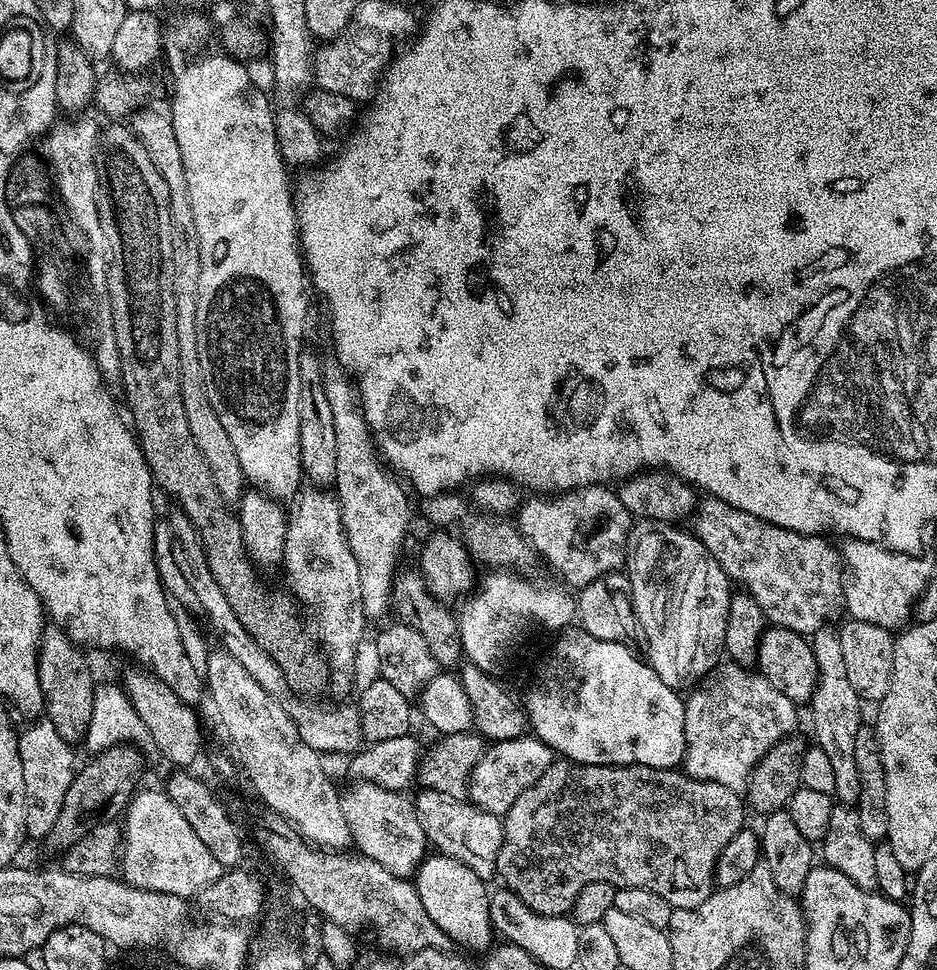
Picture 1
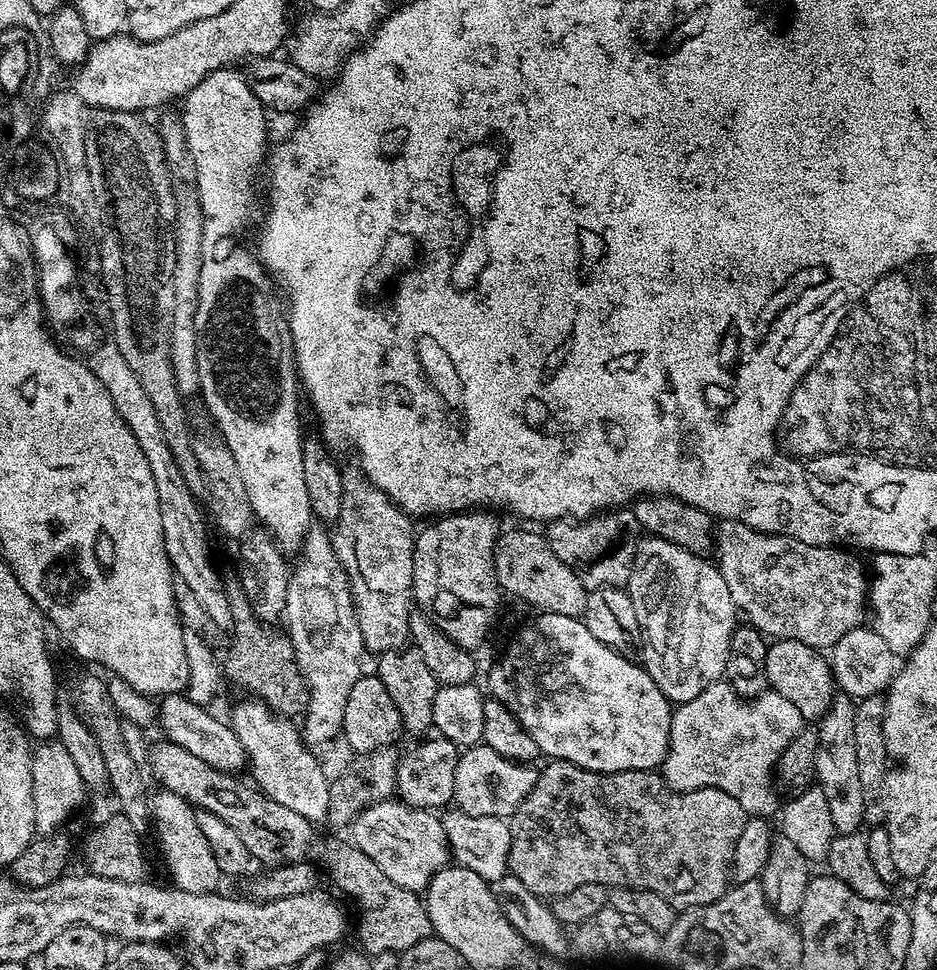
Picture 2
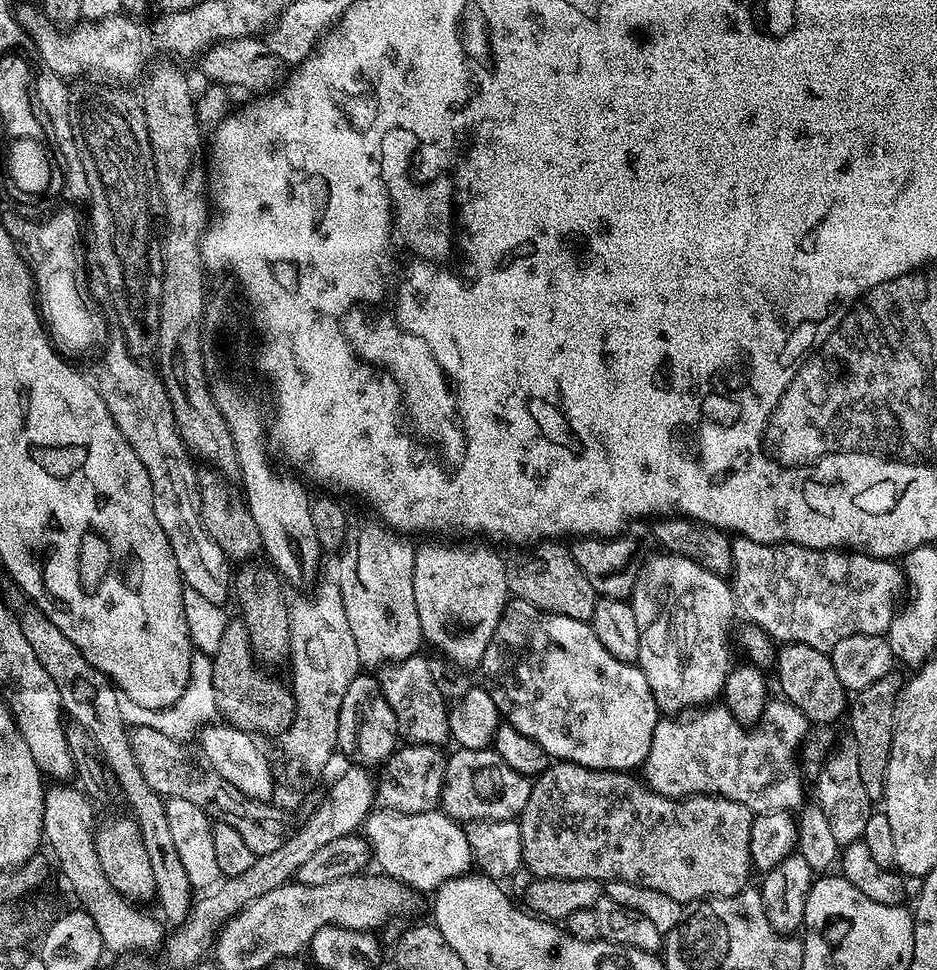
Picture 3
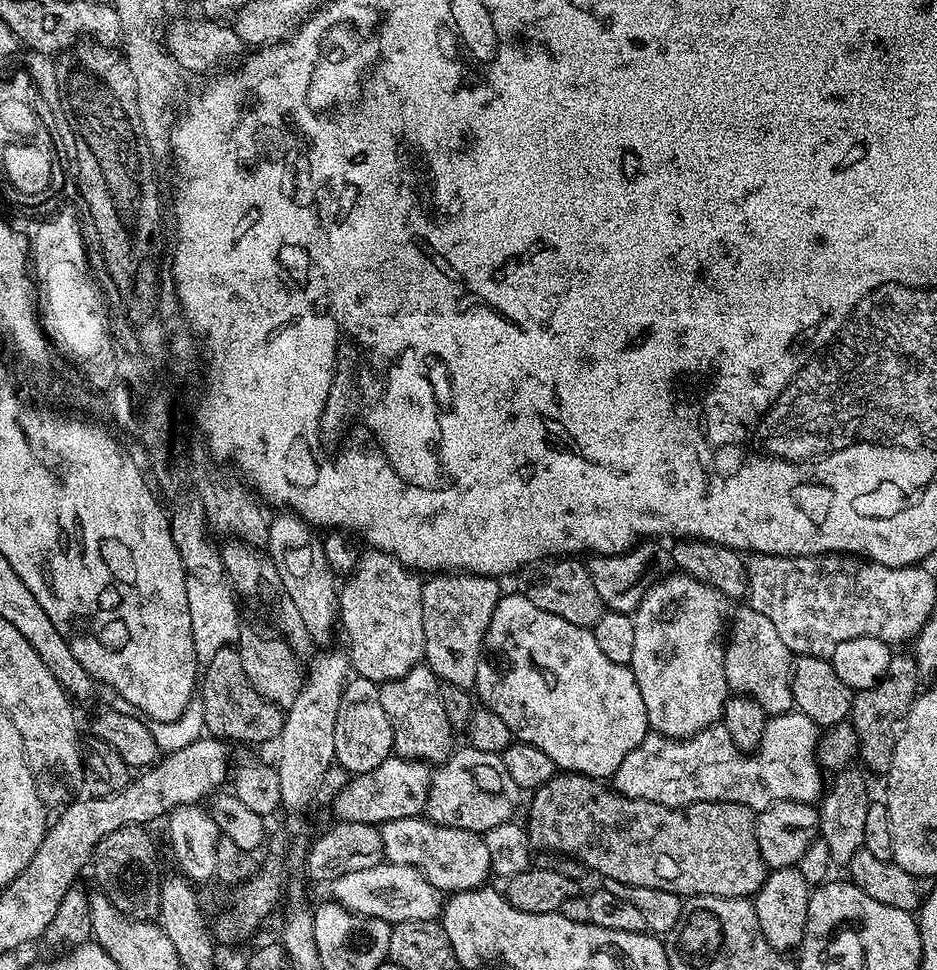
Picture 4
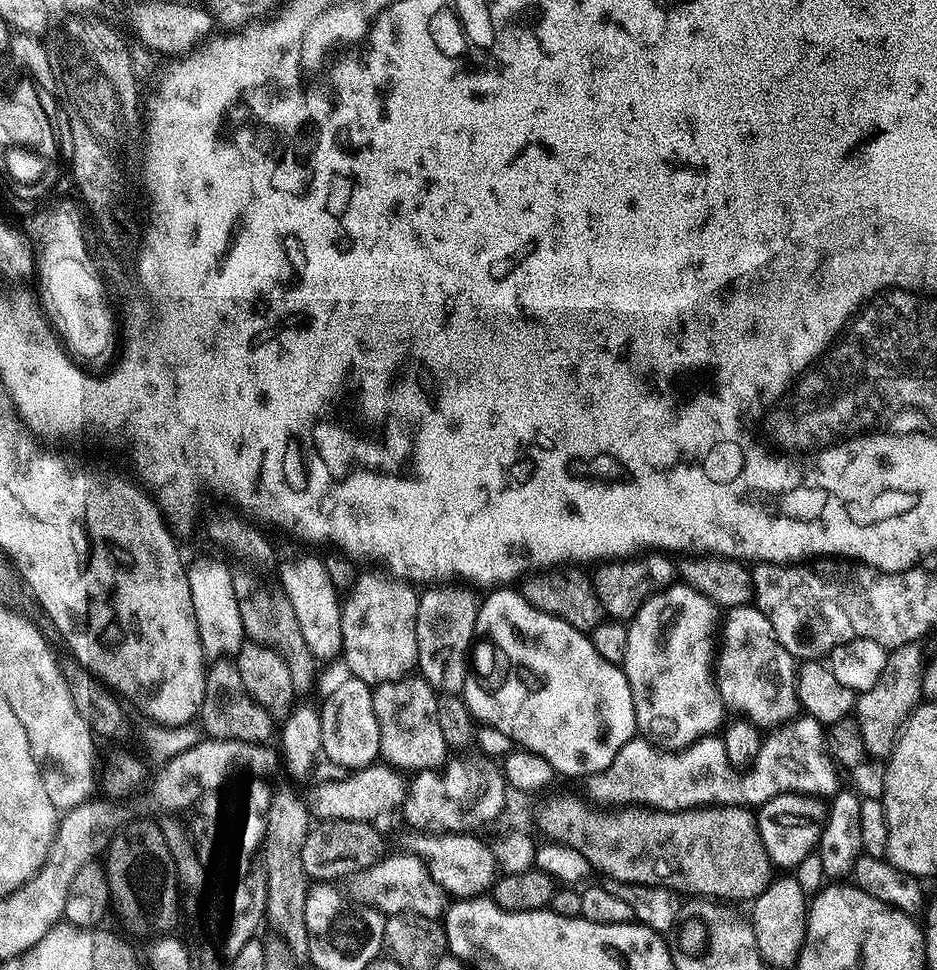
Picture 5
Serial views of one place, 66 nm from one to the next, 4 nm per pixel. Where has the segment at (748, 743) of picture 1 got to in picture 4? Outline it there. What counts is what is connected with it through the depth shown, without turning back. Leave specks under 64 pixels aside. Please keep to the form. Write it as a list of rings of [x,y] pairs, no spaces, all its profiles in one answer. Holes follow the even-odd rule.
[[[793,710],[773,716],[765,723],[762,742],[751,754],[736,749],[734,738],[730,738],[727,728],[720,722],[695,732],[693,736],[686,736],[683,740],[671,740],[661,732],[649,731],[642,742],[634,746],[626,758],[622,758],[616,772],[610,777],[610,784],[623,796],[642,798],[671,808],[685,808],[688,804],[717,800],[759,810],[783,800],[801,800],[803,804],[819,801],[822,796],[820,772],[822,765],[818,759],[818,725],[806,718],[806,714]]]

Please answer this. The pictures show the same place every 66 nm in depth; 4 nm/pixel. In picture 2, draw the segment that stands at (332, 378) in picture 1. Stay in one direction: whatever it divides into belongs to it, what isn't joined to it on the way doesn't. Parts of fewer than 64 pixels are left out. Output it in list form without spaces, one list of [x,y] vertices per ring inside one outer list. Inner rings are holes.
[[[359,466],[345,467],[342,478],[342,510],[331,529],[332,545],[338,562],[346,570],[352,601],[356,607],[358,626],[362,630],[362,642],[369,653],[394,652],[409,643],[408,623],[414,611],[412,575],[414,574],[414,527],[408,513],[390,499]]]

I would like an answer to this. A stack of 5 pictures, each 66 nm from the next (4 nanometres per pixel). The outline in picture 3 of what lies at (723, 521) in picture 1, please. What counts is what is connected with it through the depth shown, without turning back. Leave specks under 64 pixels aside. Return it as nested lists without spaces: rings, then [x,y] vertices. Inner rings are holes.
[[[736,536],[732,540],[732,571],[730,573],[730,583],[732,585],[732,594],[736,598],[737,609],[745,616],[745,621],[751,622],[755,627],[763,629],[772,637],[773,641],[785,644],[805,644],[814,646],[814,650],[822,650],[831,653],[834,646],[842,638],[850,638],[850,634],[874,634],[875,636],[884,636],[888,627],[891,626],[891,620],[898,613],[898,603],[896,604],[896,595],[905,587],[905,575],[897,563],[891,559],[881,558],[879,556],[867,556],[865,552],[855,550],[837,550],[835,548],[807,548],[797,544],[763,544],[754,542],[745,536]]]

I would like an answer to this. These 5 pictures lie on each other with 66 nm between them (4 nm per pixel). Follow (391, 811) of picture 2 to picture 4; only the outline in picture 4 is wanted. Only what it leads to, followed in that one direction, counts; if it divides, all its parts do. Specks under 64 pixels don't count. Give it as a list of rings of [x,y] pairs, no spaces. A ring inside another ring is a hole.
[[[419,815],[387,820],[379,825],[379,829],[384,860],[389,864],[417,868],[441,893],[451,894],[479,888],[492,872],[490,851],[486,850],[486,842],[479,832],[442,826]]]

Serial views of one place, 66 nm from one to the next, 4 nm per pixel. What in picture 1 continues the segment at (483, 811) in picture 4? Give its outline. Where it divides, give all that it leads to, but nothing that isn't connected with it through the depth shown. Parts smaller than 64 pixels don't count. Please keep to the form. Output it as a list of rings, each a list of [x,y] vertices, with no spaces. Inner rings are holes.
[[[532,734],[517,740],[501,740],[493,743],[472,771],[472,781],[468,784],[468,796],[471,803],[490,814],[503,817],[504,813],[510,810],[510,806],[514,806],[518,794],[534,786],[534,782],[538,782],[538,778],[546,774],[553,759],[552,748],[543,744]]]

